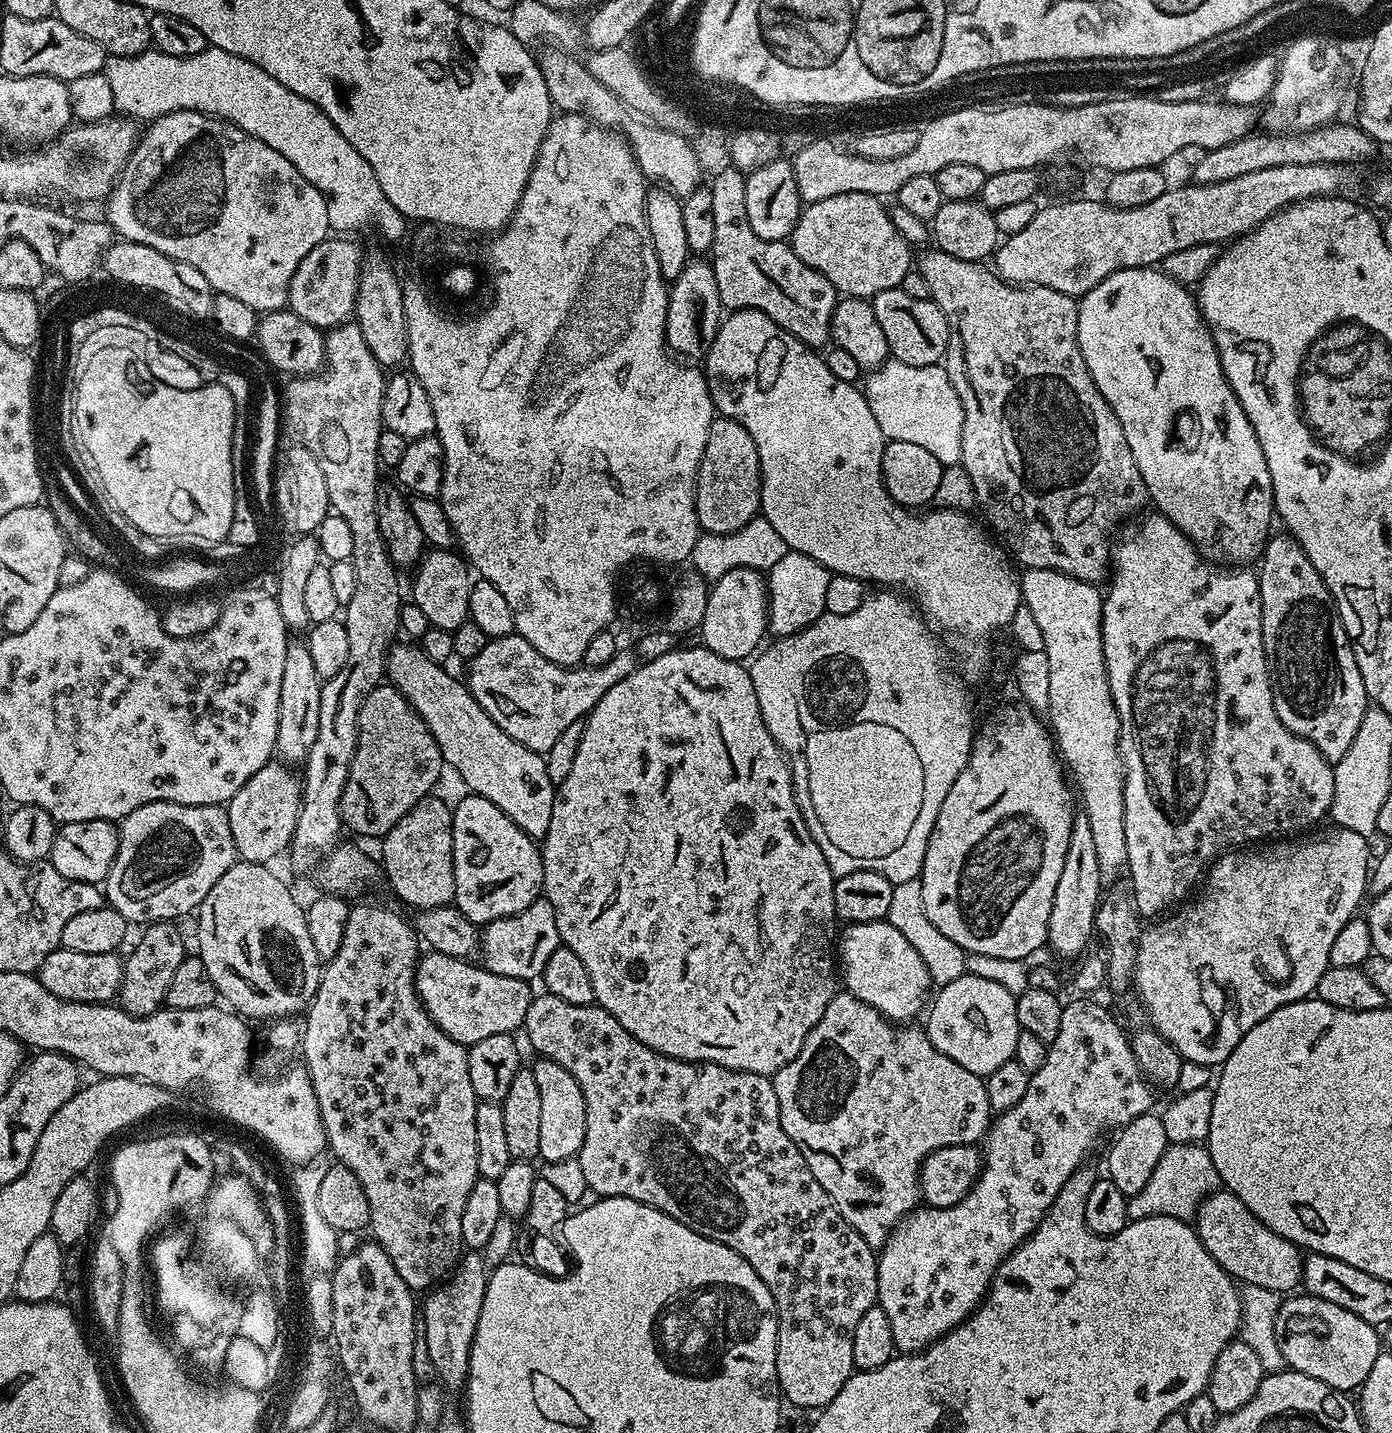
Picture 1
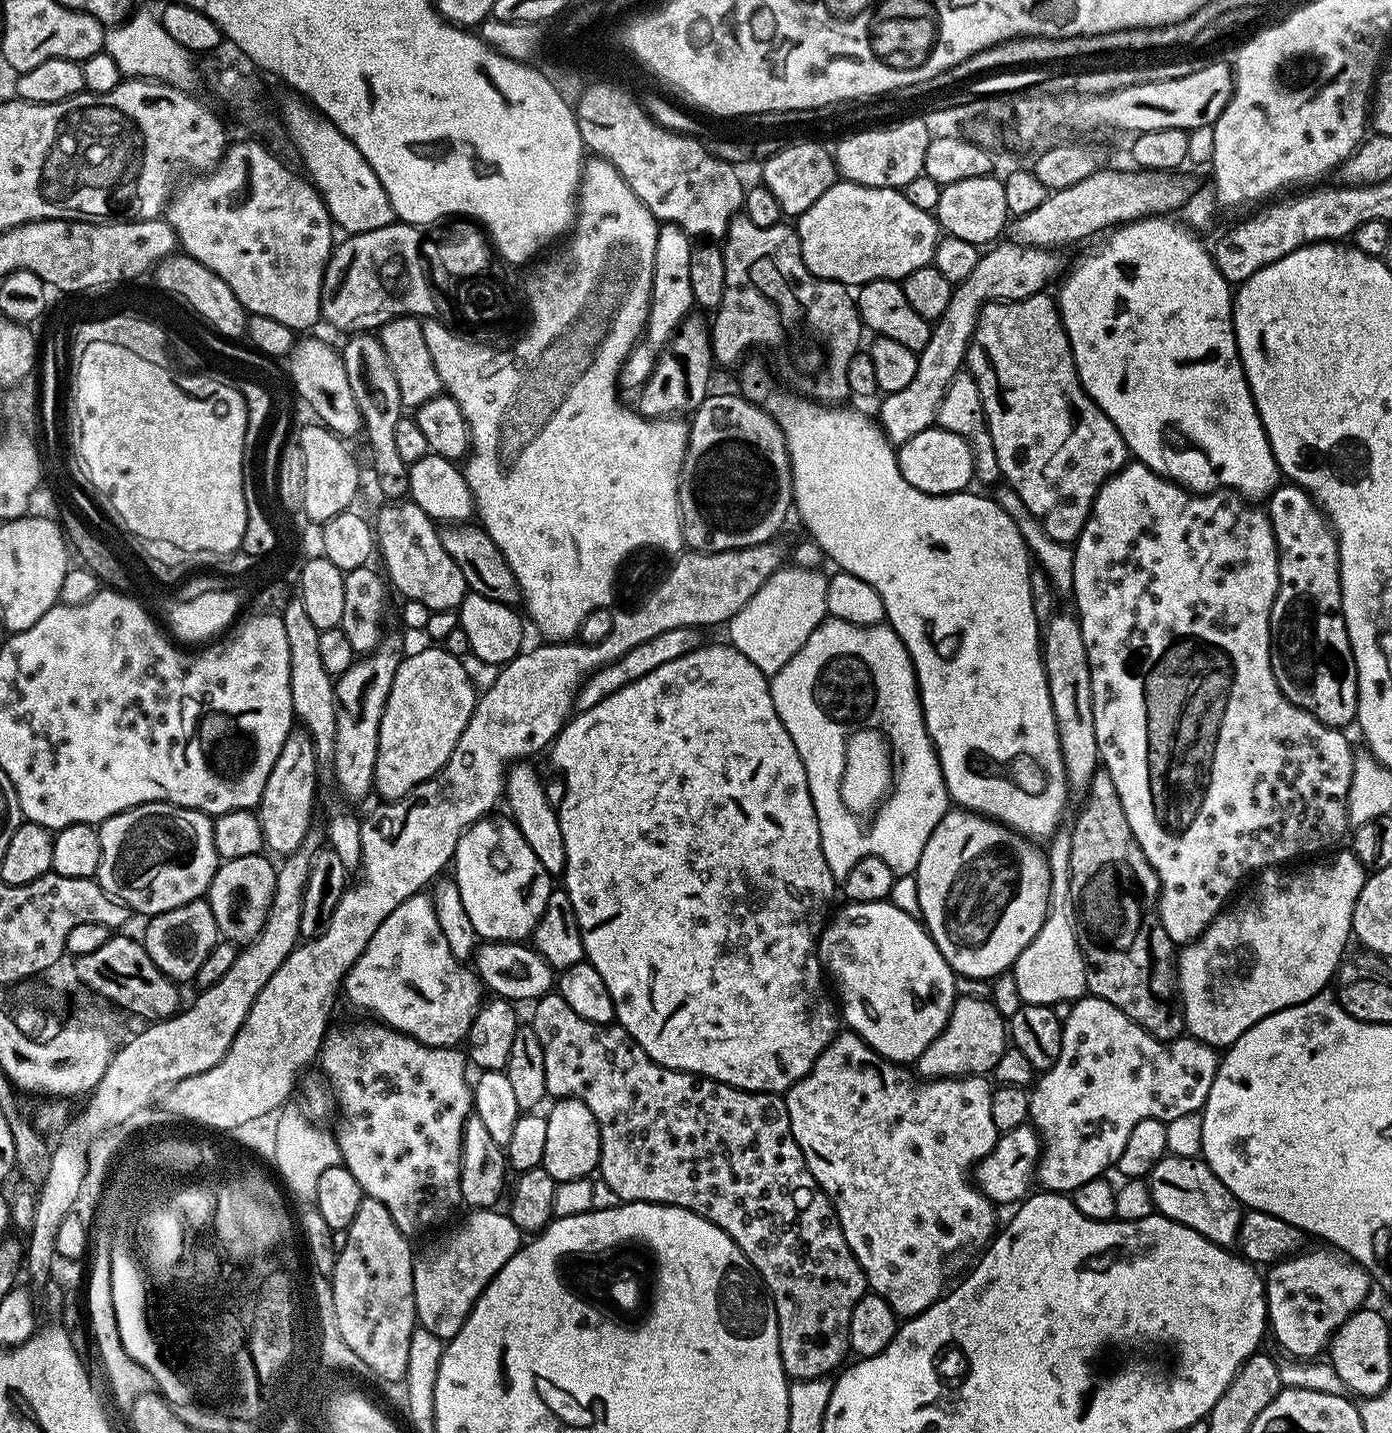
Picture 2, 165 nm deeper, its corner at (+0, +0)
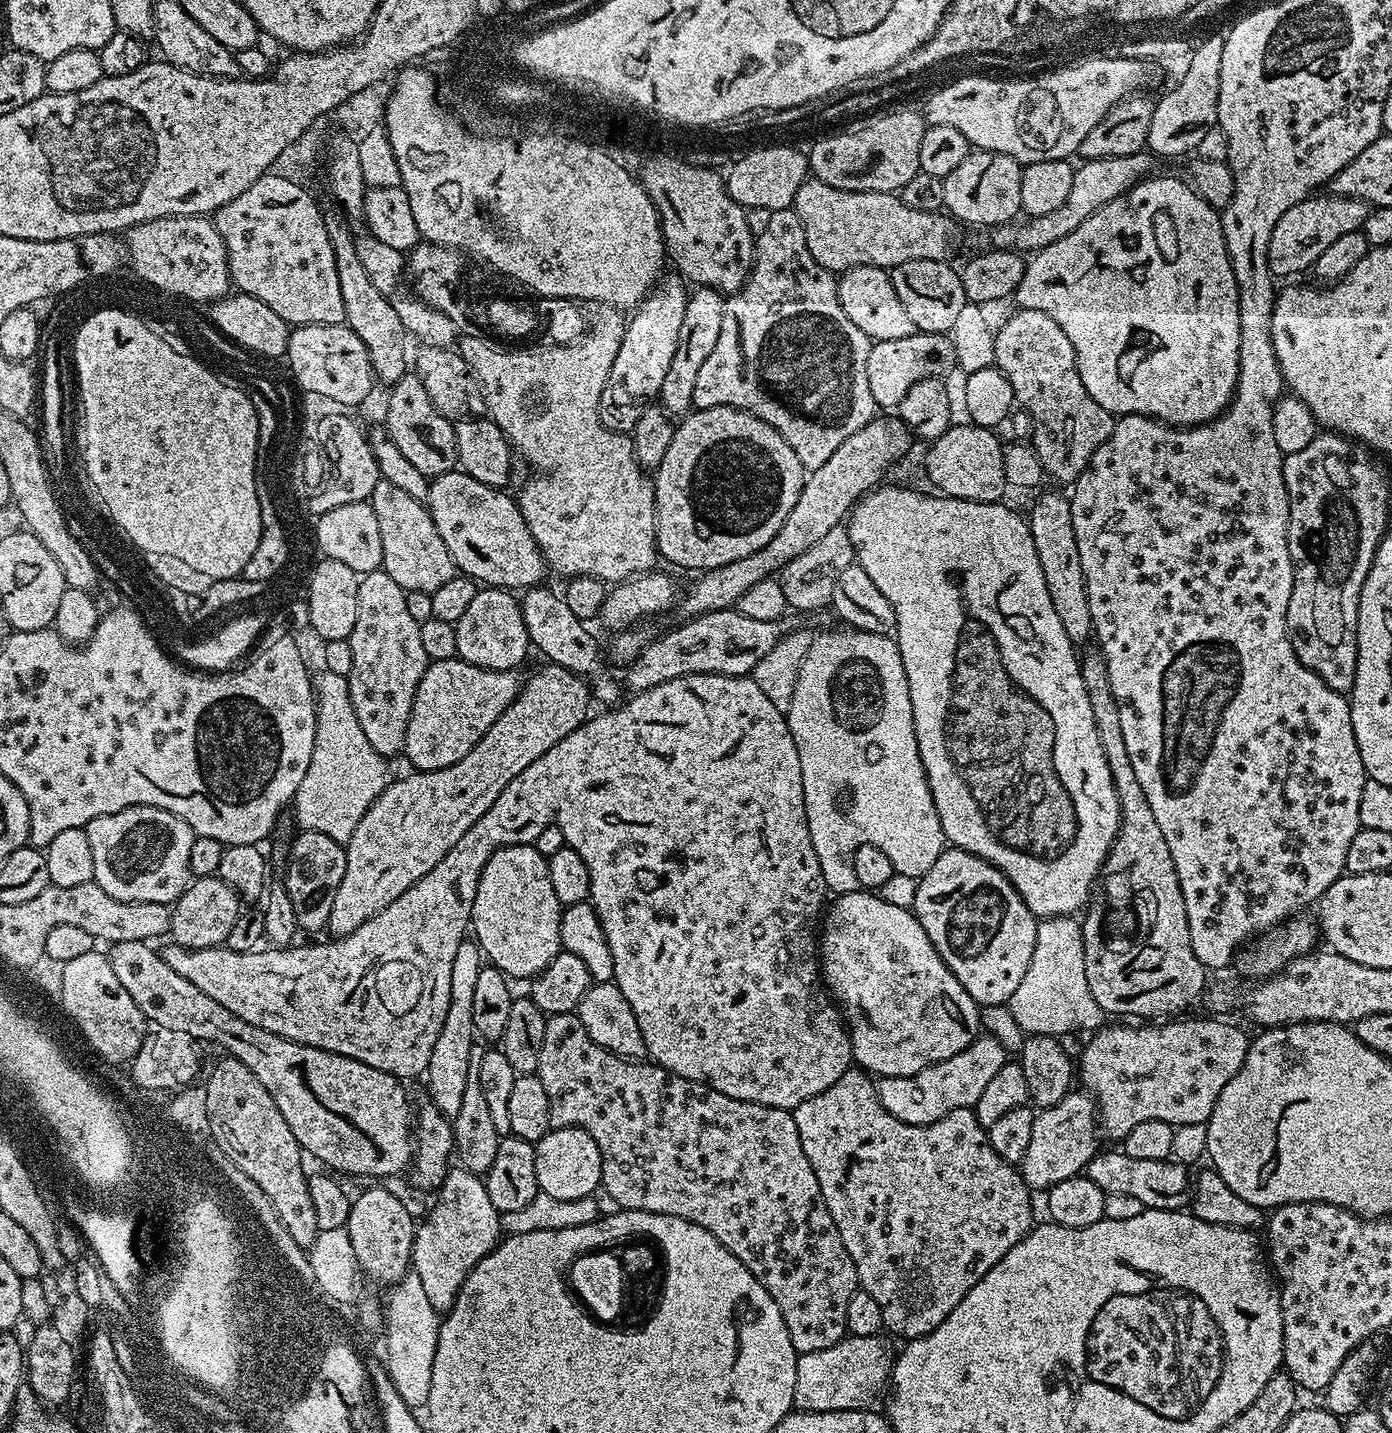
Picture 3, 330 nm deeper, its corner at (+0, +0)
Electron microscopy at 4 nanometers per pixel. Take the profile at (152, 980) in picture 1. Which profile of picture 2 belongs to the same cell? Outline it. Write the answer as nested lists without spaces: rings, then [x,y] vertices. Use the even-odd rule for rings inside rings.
[[[204,898],[186,902],[186,906],[178,906],[174,910],[166,910],[151,917],[145,924],[148,925],[144,928],[142,943],[146,954],[150,954],[150,962],[154,962],[154,966],[158,966],[162,974],[177,982],[195,981],[198,966],[206,962],[206,954],[214,950],[220,936],[218,926],[214,922],[214,914]]]

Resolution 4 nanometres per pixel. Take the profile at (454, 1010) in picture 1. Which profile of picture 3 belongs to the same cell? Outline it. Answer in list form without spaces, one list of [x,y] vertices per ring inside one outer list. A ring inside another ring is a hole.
[[[718,672],[686,674],[678,678],[670,678],[670,682],[662,682],[650,690],[638,692],[629,695],[629,697],[628,701],[625,699],[623,702],[604,710],[601,716],[593,715],[585,720],[578,730],[566,734],[566,738],[562,738],[562,742],[550,746],[550,750],[546,750],[546,754],[542,754],[542,758],[530,762],[530,766],[526,766],[526,770],[522,770],[522,774],[518,774],[518,778],[514,778],[506,786],[505,790],[502,790],[502,794],[495,799],[494,806],[490,806],[490,810],[486,810],[486,814],[468,831],[468,835],[458,838],[458,846],[454,850],[450,850],[450,854],[446,854],[446,858],[442,858],[442,862],[438,862],[438,866],[434,866],[434,870],[430,870],[430,874],[426,874],[418,882],[414,882],[414,886],[410,886],[410,890],[406,890],[406,894],[394,898],[394,902],[390,902],[390,906],[386,906],[381,912],[374,914],[374,918],[370,918],[370,922],[362,922],[362,926],[358,926],[358,930],[354,930],[354,934],[346,934],[339,938],[329,939],[327,941],[329,944],[308,944],[305,948],[296,948],[297,946],[268,946],[255,952],[231,952],[227,946],[219,948],[184,948],[180,944],[168,942],[165,943],[165,948],[162,948],[166,966],[170,966],[170,970],[176,971],[177,974],[182,974],[182,978],[186,978],[186,982],[194,982],[194,986],[198,986],[198,990],[202,990],[202,994],[207,994],[210,998],[214,998],[214,1002],[218,1002],[218,1006],[226,1006],[226,1010],[230,1010],[230,1014],[238,1014],[238,1018],[242,1018],[242,1022],[250,1022],[250,1026],[262,1026],[262,1030],[270,1030],[270,1034],[278,1034],[287,1040],[321,1048],[334,1054],[342,1054],[346,1058],[354,1058],[358,1062],[366,1062],[366,1066],[374,1066],[374,1070],[382,1070],[386,1074],[397,1078],[405,1078],[404,1076],[423,1077],[428,1070],[430,1050],[434,1050],[434,1042],[438,1042],[438,1034],[442,1031],[442,1022],[446,1018],[446,1010],[450,1002],[450,966],[454,966],[454,954],[458,954],[458,946],[466,939],[466,933],[469,931],[472,922],[474,894],[478,890],[480,871],[484,869],[484,864],[489,860],[490,855],[496,852],[498,848],[505,848],[508,845],[533,845],[538,831],[537,816],[540,822],[544,824],[555,823],[562,828],[567,847],[575,850],[582,858],[582,862],[586,862],[586,870],[590,870],[590,882],[592,883],[590,886],[590,903],[600,918],[600,925],[606,934],[606,940],[614,958],[612,979],[618,986],[618,990],[622,990],[626,1002],[630,1002],[630,1010],[634,1010],[634,1018],[638,1022],[638,1030],[642,1030],[645,1053],[655,1063],[662,1065],[666,1070],[670,1070],[682,1078],[710,1086],[730,1098],[754,1102],[762,1106],[774,1106],[775,1108],[791,1110],[802,1102],[806,1102],[806,1098],[814,1098],[814,1094],[822,1094],[822,1090],[834,1086],[834,1082],[838,1082],[838,1078],[842,1078],[842,1074],[846,1074],[848,1069],[853,1067],[852,1038],[846,1031],[846,1021],[841,1009],[834,1003],[833,997],[822,979],[822,968],[818,963],[817,928],[818,921],[822,916],[822,909],[825,907],[824,895],[826,895],[826,889],[822,878],[822,866],[818,866],[818,854],[814,854],[814,842],[810,842],[810,826],[806,818],[806,802],[804,801],[804,791],[802,790],[802,762],[798,762],[798,746],[794,746],[794,738],[790,734],[790,726],[785,713],[780,712],[778,706],[774,706],[774,702],[770,702],[770,698],[766,698],[766,694],[762,694],[762,690],[758,687],[758,682],[754,682],[751,675],[722,676]]]

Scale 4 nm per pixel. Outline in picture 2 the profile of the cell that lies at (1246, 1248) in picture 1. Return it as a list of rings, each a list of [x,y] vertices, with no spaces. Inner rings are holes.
[[[1166,1154],[1154,1170],[1148,1172],[1146,1183],[1152,1195],[1153,1209],[1159,1215],[1182,1226],[1190,1226],[1190,1230],[1198,1230],[1198,1234],[1215,1244],[1232,1246],[1237,1243],[1242,1205],[1200,1156],[1182,1158]]]

